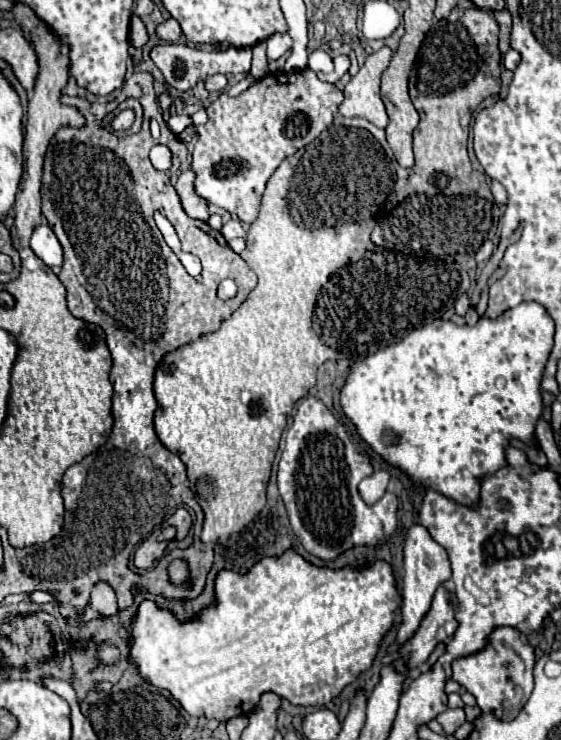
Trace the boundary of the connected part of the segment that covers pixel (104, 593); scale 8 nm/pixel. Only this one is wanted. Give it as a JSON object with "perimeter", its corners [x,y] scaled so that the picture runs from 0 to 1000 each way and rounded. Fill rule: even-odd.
{"perimeter":[[[175,785],[160,804],[160,820],[178,831],[203,831],[210,826],[207,801],[189,785]]]}

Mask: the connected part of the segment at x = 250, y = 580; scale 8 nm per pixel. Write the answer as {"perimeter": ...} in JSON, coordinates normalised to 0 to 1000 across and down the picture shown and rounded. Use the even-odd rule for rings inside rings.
{"perimeter":[[[524,742],[506,745],[496,753],[471,753],[463,755],[442,774],[424,774],[410,769],[392,769],[381,780],[381,801],[385,801],[385,815],[364,820],[353,834],[339,839],[321,839],[310,834],[307,826],[282,820],[275,812],[257,809],[239,831],[239,839],[228,842],[228,866],[232,866],[232,896],[242,899],[246,912],[260,918],[275,928],[289,928],[303,934],[303,939],[328,955],[328,961],[342,969],[367,969],[367,972],[385,972],[392,977],[403,977],[414,969],[424,966],[446,966],[456,961],[456,950],[463,942],[478,934],[492,936],[496,942],[517,947],[517,953],[542,953],[542,955],[574,955],[578,950],[588,950],[599,945],[613,928],[631,923],[638,912],[656,907],[677,880],[681,864],[688,855],[699,850],[699,845],[709,839],[709,826],[717,820],[717,796],[709,791],[709,782],[702,777],[702,769],[688,758],[660,758],[660,761],[635,761],[635,764],[617,764],[606,769],[588,769],[588,766],[563,766],[553,758],[542,758],[535,747]]]}

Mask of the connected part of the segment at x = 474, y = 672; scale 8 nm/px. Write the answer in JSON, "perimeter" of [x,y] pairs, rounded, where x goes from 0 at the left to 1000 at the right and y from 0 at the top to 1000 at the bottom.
{"perimeter":[[[888,847],[873,858],[863,880],[838,888],[813,891],[806,899],[806,918],[831,928],[845,942],[859,964],[877,964],[888,972],[913,974],[941,947],[948,936],[948,904],[952,904],[952,877],[934,869],[927,855],[909,847]]]}

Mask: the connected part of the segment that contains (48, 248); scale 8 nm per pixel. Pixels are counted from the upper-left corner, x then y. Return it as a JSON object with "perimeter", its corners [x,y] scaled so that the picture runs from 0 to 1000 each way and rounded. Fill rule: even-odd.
{"perimeter":[[[75,301],[75,304],[61,312],[61,318],[57,318],[57,323],[53,323],[53,331],[57,331],[61,342],[64,342],[86,361],[111,361],[111,331],[107,331],[107,326],[100,323],[96,312],[93,312],[82,301]]]}

